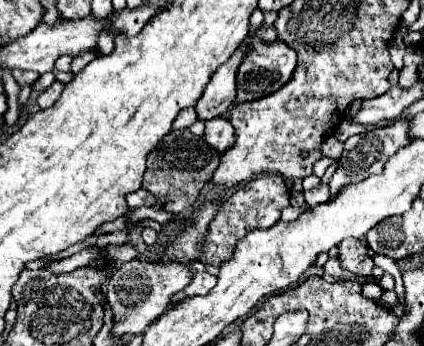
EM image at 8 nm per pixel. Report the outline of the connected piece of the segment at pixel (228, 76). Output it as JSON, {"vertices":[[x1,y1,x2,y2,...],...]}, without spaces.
{"vertices":[[269,27,265,31,257,31,257,35,247,35,247,39,237,47,237,51,213,73,211,81,207,83,203,97,195,105,197,119,207,121,207,119,223,115,229,109,229,105,235,99,235,71,241,63,241,57,247,53,253,37,263,41,275,41,277,33,275,33,275,27]]}

